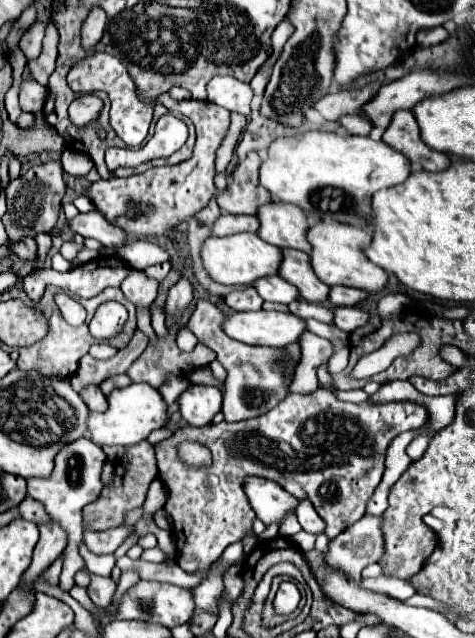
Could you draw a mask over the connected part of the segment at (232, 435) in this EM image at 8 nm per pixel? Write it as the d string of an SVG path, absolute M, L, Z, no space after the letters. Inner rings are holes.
M316 389L312 395L288 395L286 405L284 401L278 403L268 413L246 419L240 423L218 423L218 425L204 425L204 427L180 427L172 433L172 437L164 439L156 447L158 471L160 481L166 485L166 505L164 509L174 519L174 537L176 537L176 561L186 573L194 573L198 569L210 567L222 551L240 541L250 529L252 519L256 517L250 506L248 497L243 490L246 475L268 477L284 487L288 487L288 479L294 479L302 485L306 497L312 501L314 509L326 523L326 535L340 535L348 525L356 523L360 517L366 515L366 505L378 487L382 473L384 473L384 453L390 441L404 433L420 429L428 419L428 413L422 405L398 401L398 403L342 403L338 401L332 391ZM182 441L196 441L206 445L212 453L212 465L208 467L192 467L186 465L178 455L176 449Z

